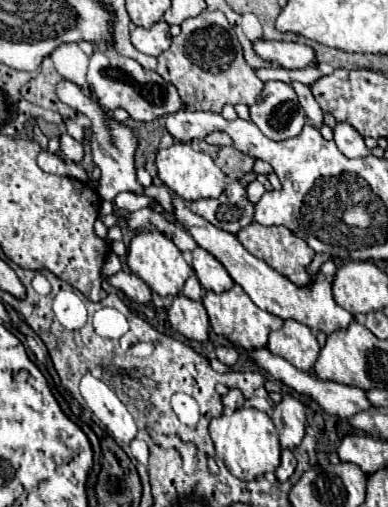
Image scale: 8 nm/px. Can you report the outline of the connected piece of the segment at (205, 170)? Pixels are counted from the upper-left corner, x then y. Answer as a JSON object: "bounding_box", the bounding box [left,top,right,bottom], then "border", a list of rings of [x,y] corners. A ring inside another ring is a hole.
{"bounding_box":[155,143,227,201],"border":[[[173,143],[167,149],[159,149],[155,163],[157,163],[159,179],[185,201],[219,197],[227,185],[227,175],[221,173],[221,169],[213,163],[213,159],[203,151],[191,149],[189,143]]]}

